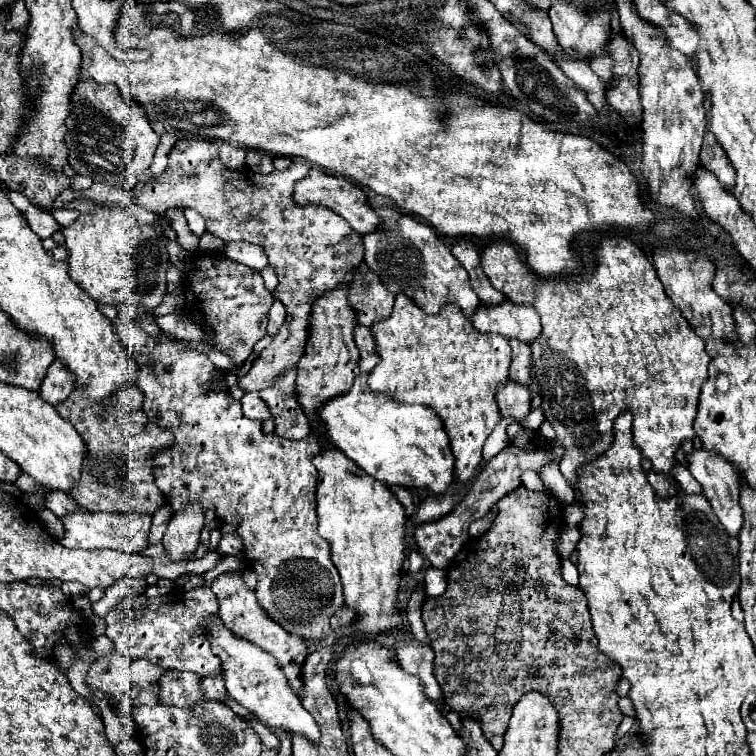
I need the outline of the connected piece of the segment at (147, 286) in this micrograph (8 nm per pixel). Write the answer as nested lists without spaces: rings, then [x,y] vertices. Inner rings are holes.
[[[102,206],[92,214],[80,214],[62,234],[70,252],[68,274],[98,304],[118,306],[122,302],[134,302],[150,312],[160,306],[166,294],[168,252],[152,226],[140,224],[126,208]]]

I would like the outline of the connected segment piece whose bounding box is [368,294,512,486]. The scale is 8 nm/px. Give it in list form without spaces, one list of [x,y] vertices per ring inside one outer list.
[[[398,294],[396,304],[392,310],[392,316],[388,320],[382,320],[380,324],[372,326],[372,334],[378,340],[378,352],[382,356],[382,362],[370,372],[368,384],[372,384],[374,392],[392,396],[394,400],[402,400],[406,404],[422,404],[442,418],[446,434],[450,438],[452,454],[456,458],[454,462],[454,482],[458,486],[470,486],[478,472],[484,466],[482,458],[482,446],[496,428],[496,424],[502,420],[500,408],[496,402],[496,388],[498,384],[504,384],[508,380],[508,366],[510,366],[510,344],[502,336],[484,336],[472,328],[472,322],[464,318],[460,308],[448,306],[440,316],[428,316],[420,312],[420,308],[412,306],[412,300],[408,296]]]

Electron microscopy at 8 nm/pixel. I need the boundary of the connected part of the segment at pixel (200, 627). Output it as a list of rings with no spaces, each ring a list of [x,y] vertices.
[[[206,588],[172,590],[166,596],[148,598],[144,594],[126,596],[114,610],[106,614],[106,636],[114,642],[114,650],[128,658],[146,658],[164,670],[188,670],[198,676],[220,676],[222,660],[212,652],[206,638],[206,620],[220,610],[216,594]]]

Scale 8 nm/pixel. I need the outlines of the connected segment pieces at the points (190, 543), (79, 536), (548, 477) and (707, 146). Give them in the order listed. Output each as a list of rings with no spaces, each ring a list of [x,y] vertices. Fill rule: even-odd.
[[[190,508],[188,512],[176,512],[162,538],[166,558],[184,560],[186,556],[194,554],[194,550],[200,544],[198,538],[202,528],[204,512],[196,512],[196,508]]]
[[[74,512],[66,514],[62,518],[64,522],[64,538],[60,540],[68,548],[84,548],[84,550],[94,550],[94,548],[112,548],[120,550],[126,554],[140,552],[142,548],[148,546],[148,530],[152,516],[148,514],[120,514],[120,512]]]
[[[556,462],[544,464],[544,466],[540,468],[538,476],[542,478],[544,488],[548,488],[548,492],[556,492],[556,496],[558,496],[558,500],[564,504],[564,508],[574,502],[574,492],[572,492],[572,488],[570,488],[570,484],[566,482],[566,478],[560,474]]]
[[[706,128],[704,132],[704,142],[702,142],[702,150],[700,150],[700,162],[712,170],[716,174],[718,180],[724,182],[724,186],[734,186],[732,180],[736,180],[736,172],[734,172],[734,166],[730,164],[724,148],[718,144],[716,136],[712,136],[712,132]],[[728,180],[728,184],[726,184]]]

